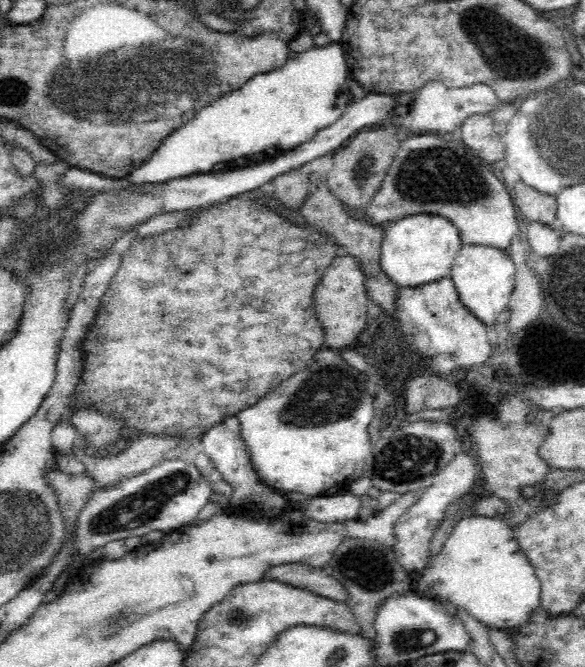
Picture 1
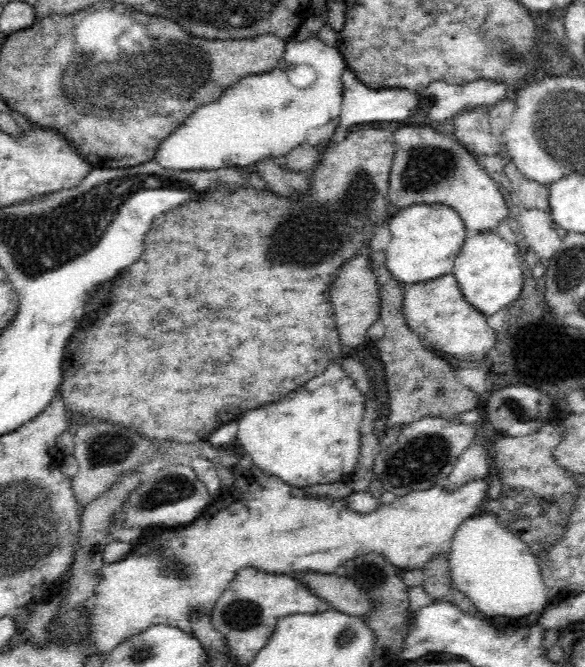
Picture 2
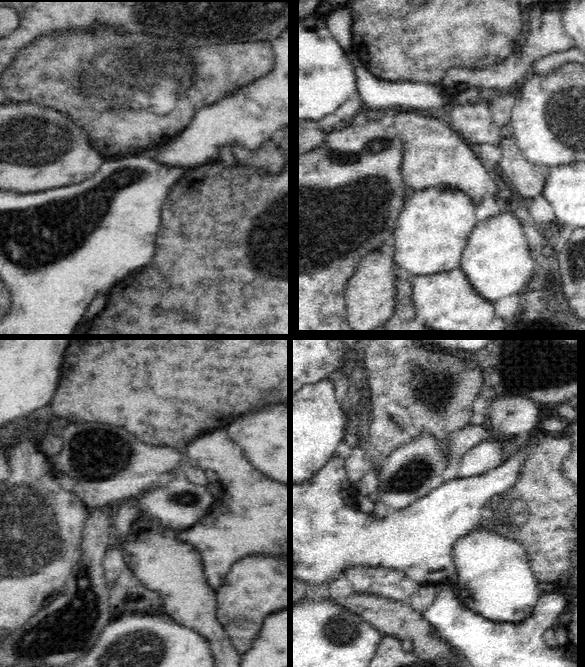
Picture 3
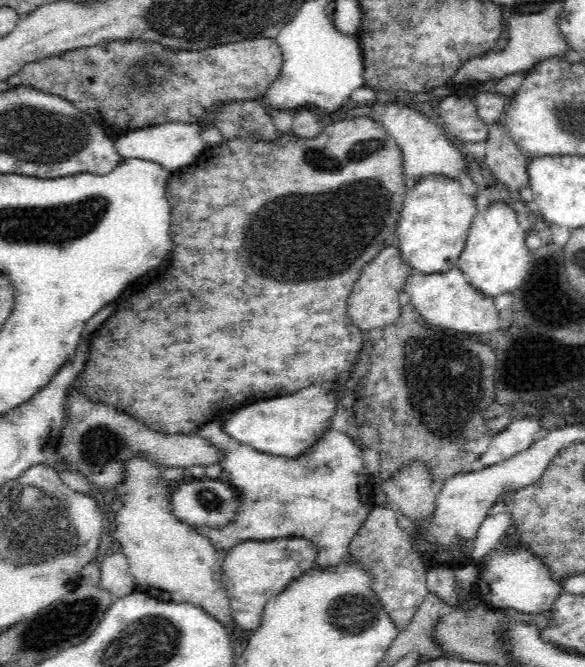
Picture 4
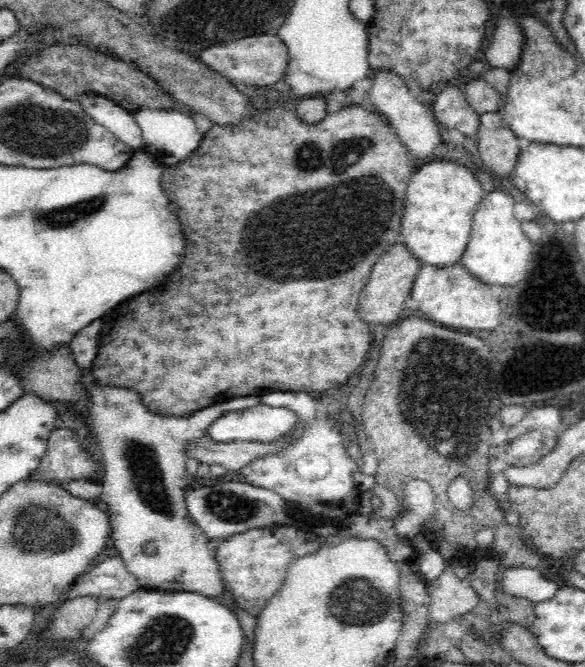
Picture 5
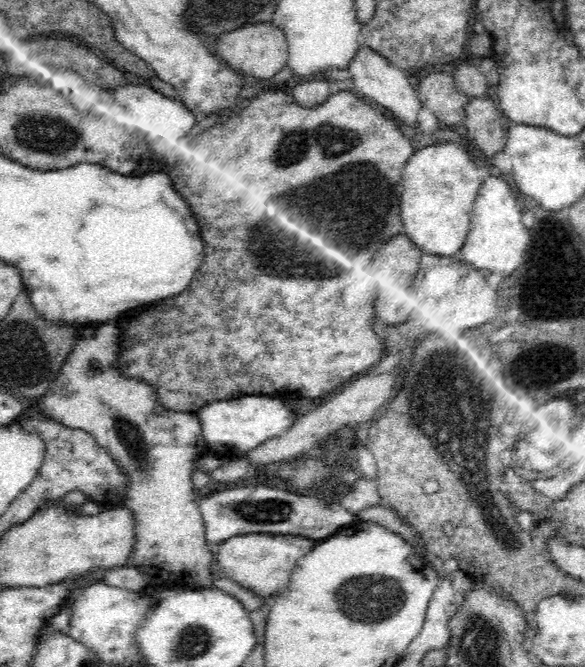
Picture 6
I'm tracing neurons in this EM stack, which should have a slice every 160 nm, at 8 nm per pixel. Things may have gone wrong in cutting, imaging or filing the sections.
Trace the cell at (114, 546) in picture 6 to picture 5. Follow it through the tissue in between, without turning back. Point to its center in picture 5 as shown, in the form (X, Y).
(39, 539)

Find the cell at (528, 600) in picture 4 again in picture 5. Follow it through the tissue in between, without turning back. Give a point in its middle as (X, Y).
(524, 583)

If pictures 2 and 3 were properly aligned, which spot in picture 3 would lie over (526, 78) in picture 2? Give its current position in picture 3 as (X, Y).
(532, 74)

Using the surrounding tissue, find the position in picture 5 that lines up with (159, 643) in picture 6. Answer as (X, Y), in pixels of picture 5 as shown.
(154, 639)

